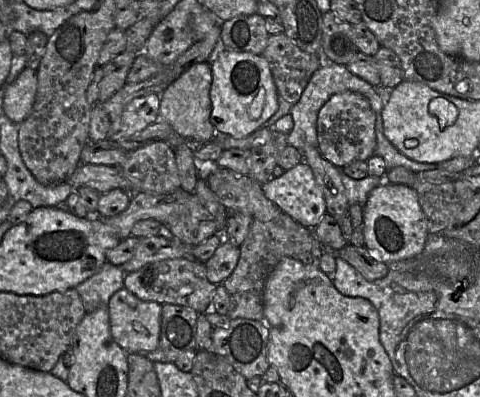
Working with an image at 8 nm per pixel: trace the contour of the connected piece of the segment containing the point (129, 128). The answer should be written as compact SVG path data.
M150 94L132 100L123 110L119 131L112 136L110 141L126 139L157 121L161 96Z

